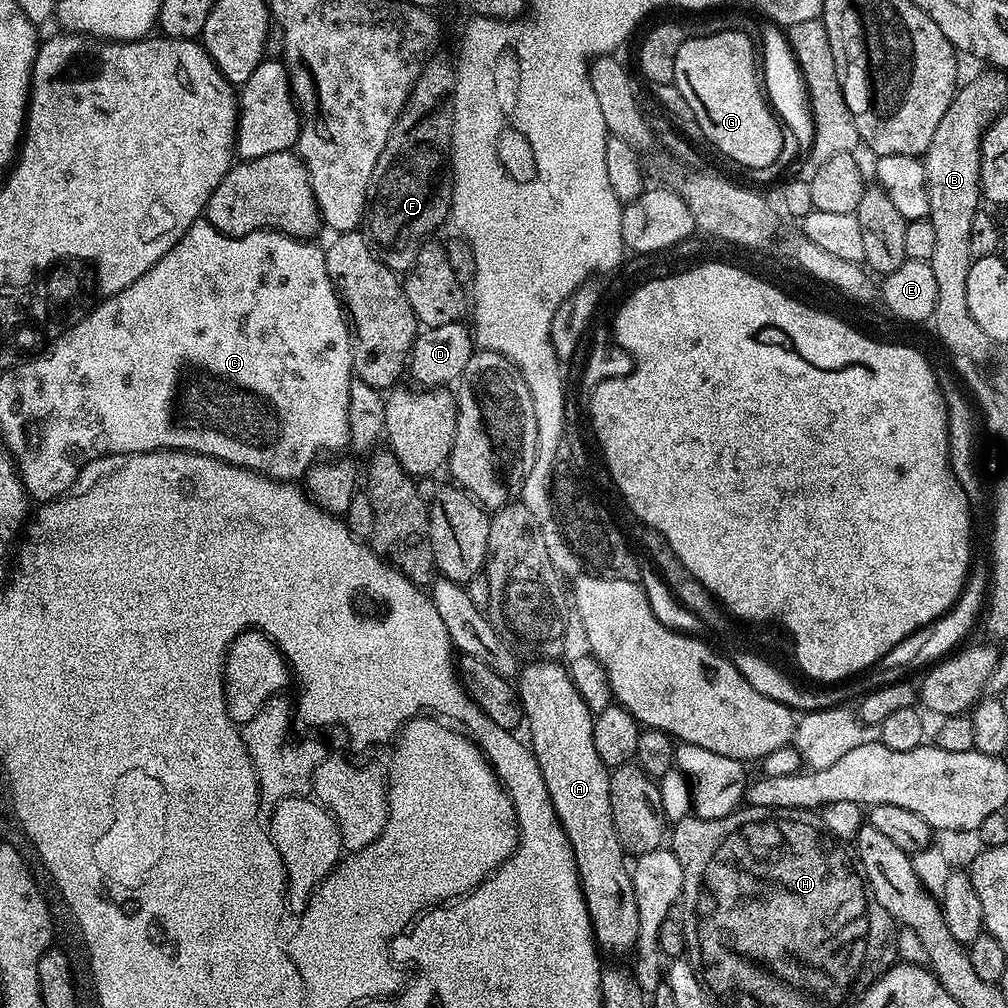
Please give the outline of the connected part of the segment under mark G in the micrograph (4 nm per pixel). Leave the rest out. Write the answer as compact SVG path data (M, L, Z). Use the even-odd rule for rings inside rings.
M713 31L709 36L689 35L682 42L674 58L674 85L690 105L705 141L709 145L712 143L725 161L733 160L744 170L770 166L782 150L785 129L766 99L762 76L758 71L758 48L740 31Z

